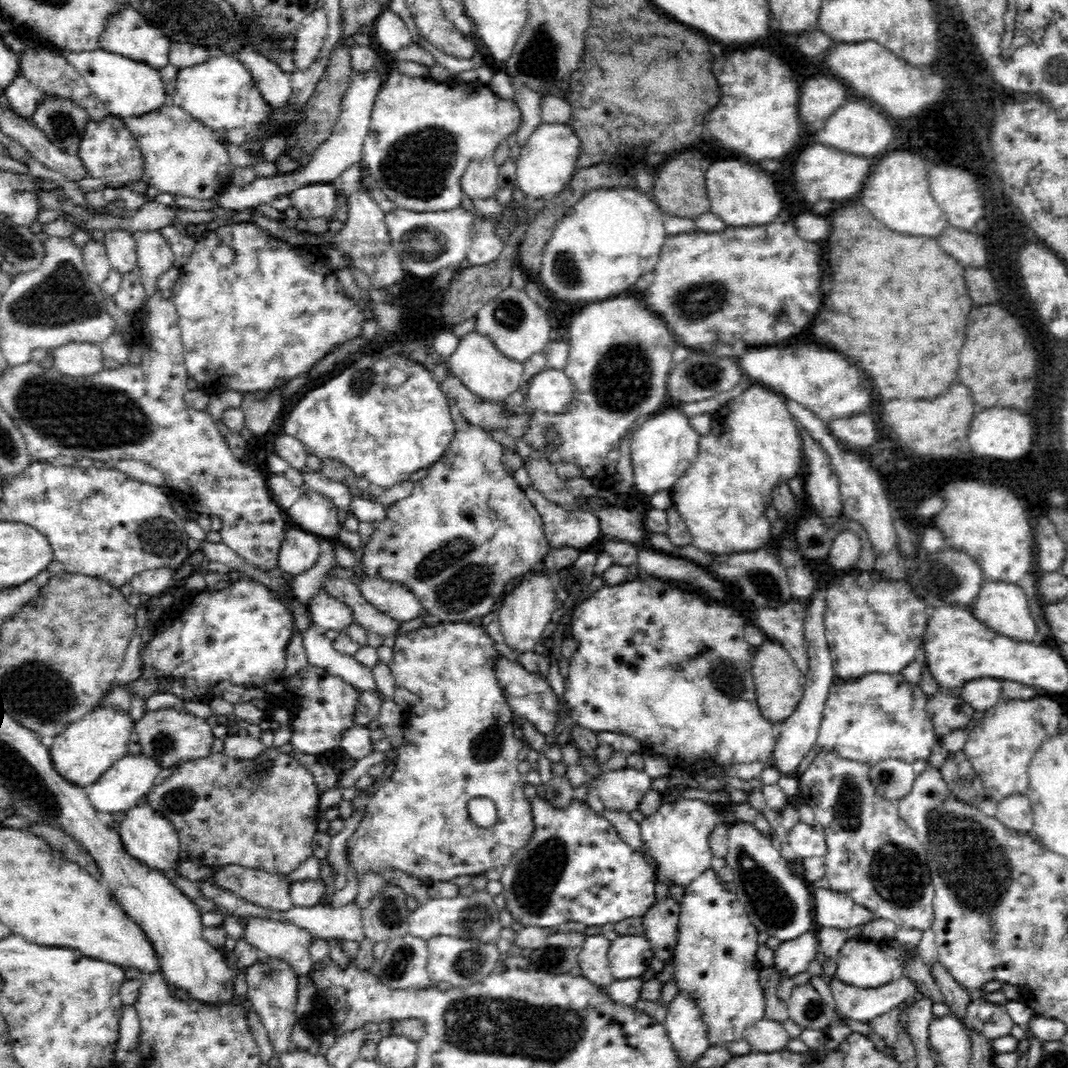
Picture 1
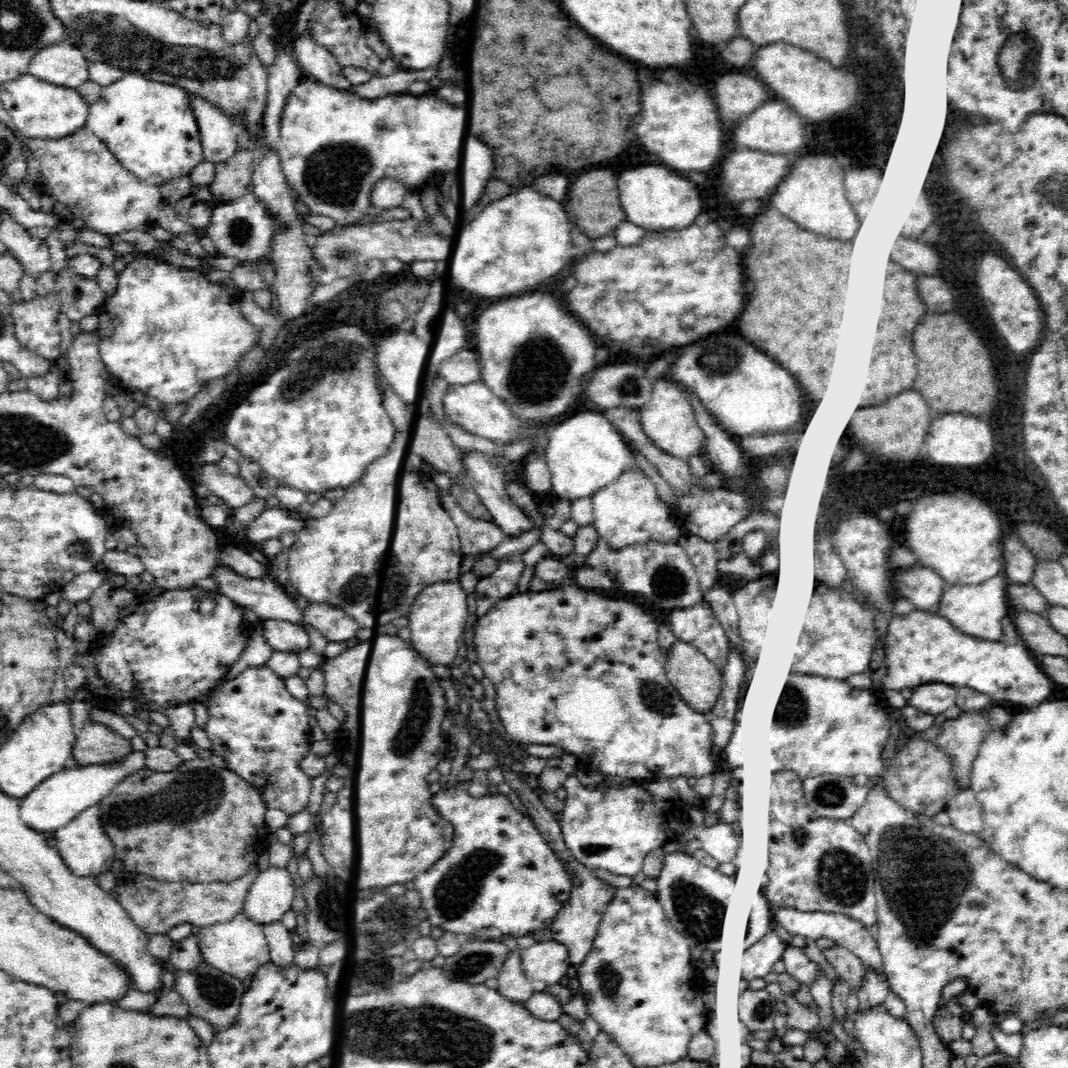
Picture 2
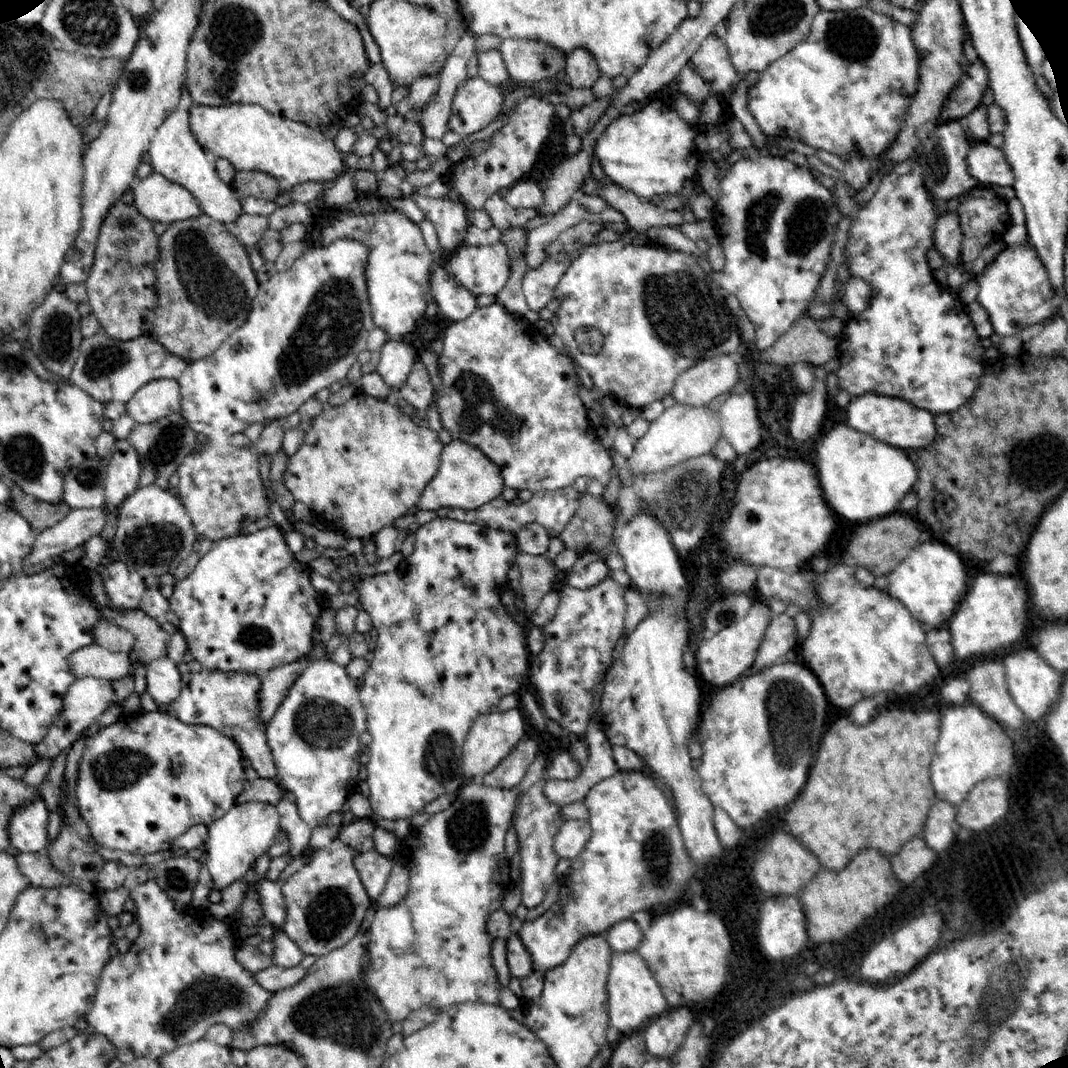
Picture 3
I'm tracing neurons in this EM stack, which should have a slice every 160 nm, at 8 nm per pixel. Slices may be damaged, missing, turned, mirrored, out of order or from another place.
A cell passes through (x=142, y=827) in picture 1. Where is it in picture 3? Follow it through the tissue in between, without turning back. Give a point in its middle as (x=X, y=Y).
(x=159, y=201)

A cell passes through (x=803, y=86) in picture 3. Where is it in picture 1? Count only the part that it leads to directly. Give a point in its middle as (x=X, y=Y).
(x=220, y=92)

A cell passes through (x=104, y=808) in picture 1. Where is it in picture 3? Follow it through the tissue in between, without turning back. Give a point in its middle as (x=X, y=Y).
(x=173, y=153)

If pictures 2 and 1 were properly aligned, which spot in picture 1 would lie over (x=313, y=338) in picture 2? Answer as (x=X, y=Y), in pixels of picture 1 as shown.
(x=391, y=320)

